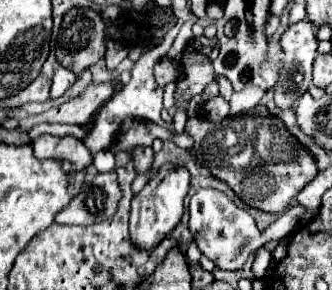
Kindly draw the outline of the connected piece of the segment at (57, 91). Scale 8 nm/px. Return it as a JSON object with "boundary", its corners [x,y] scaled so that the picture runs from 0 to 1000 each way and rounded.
{"boundary":[[[175,228],[163,262],[157,262],[157,303],[151,303],[151,338],[181,338],[193,324],[193,310],[205,310],[211,290],[229,283],[229,262],[211,255],[211,241]]]}

